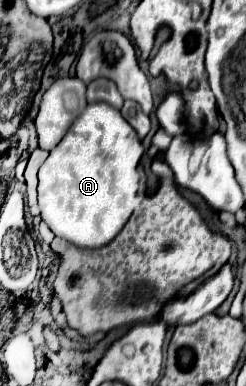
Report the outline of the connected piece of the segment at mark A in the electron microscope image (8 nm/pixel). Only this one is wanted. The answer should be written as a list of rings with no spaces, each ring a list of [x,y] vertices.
[[[107,102],[87,104],[39,168],[39,208],[43,222],[55,236],[79,248],[109,244],[135,208],[137,164],[143,152],[139,136],[119,110],[107,106]]]

